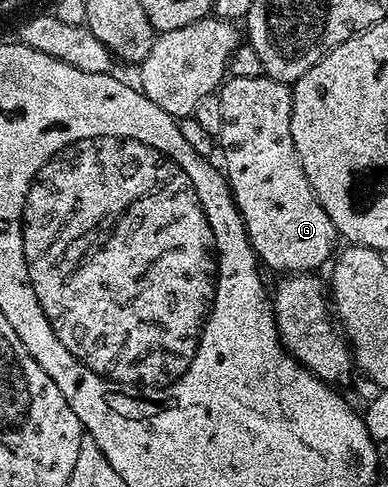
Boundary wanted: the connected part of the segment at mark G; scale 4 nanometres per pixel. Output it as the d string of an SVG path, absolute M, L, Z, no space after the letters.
M265 74L256 78L230 76L221 85L217 95L224 113L224 126L216 138L220 145L220 156L222 152L222 160L226 163L224 175L230 192L234 195L234 202L238 205L238 212L242 216L255 256L277 274L317 273L317 268L324 267L326 263L327 267L331 263L339 247L340 237L332 218L328 218L328 210L324 210L324 206L316 198L292 142L294 93L291 85L273 80Z

